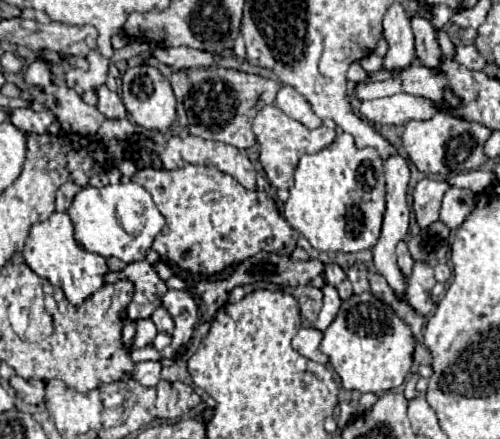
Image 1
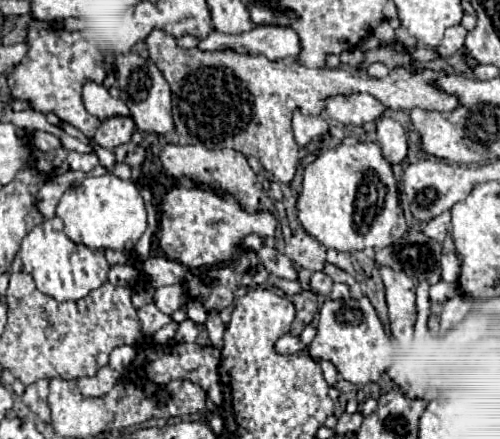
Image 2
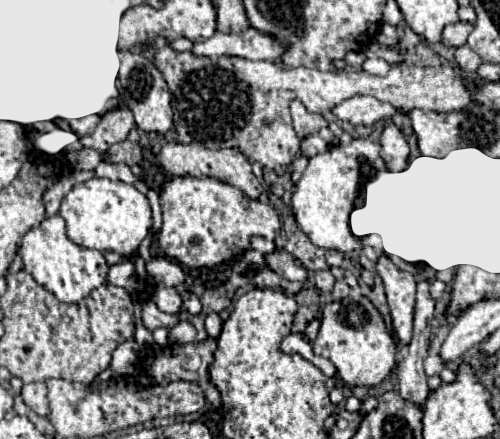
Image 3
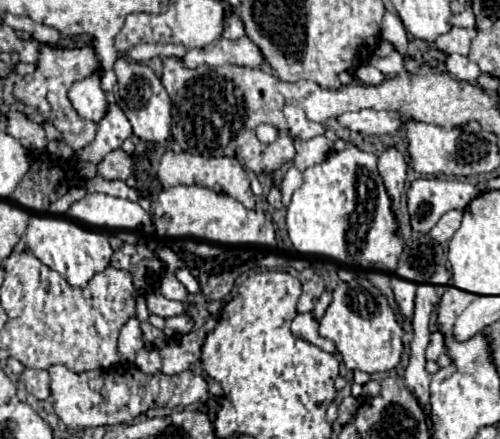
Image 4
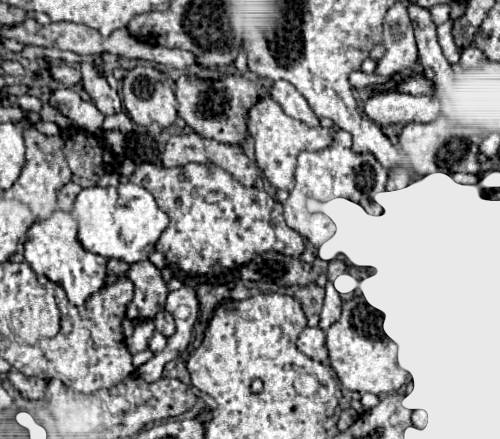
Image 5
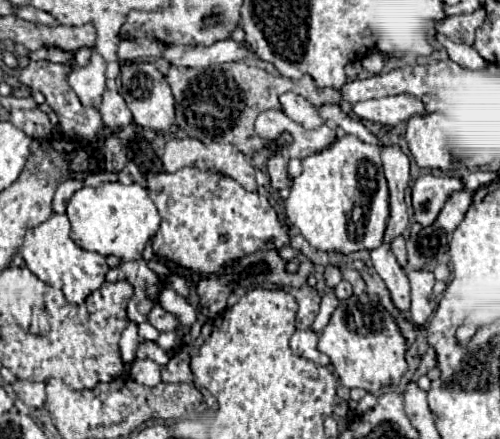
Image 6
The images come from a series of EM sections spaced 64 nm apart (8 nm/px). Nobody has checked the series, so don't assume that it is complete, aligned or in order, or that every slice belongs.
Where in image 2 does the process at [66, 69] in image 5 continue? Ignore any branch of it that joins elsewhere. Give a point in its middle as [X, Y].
[98, 100]

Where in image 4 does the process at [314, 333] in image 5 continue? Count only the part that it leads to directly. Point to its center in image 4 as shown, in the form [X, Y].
[304, 325]

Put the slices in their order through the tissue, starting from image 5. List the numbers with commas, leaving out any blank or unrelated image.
5, 1, 6, 4, 3, 2

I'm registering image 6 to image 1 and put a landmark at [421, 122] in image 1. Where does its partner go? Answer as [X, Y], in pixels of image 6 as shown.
[421, 122]

